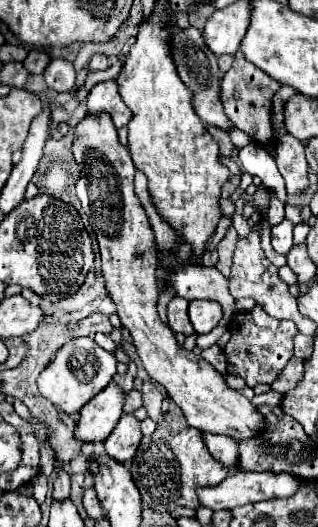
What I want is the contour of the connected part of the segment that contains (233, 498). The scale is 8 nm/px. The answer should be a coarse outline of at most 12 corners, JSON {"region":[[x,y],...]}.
{"region":[[229,474],[197,490],[199,504],[231,510],[251,502],[291,496],[291,474]]}

